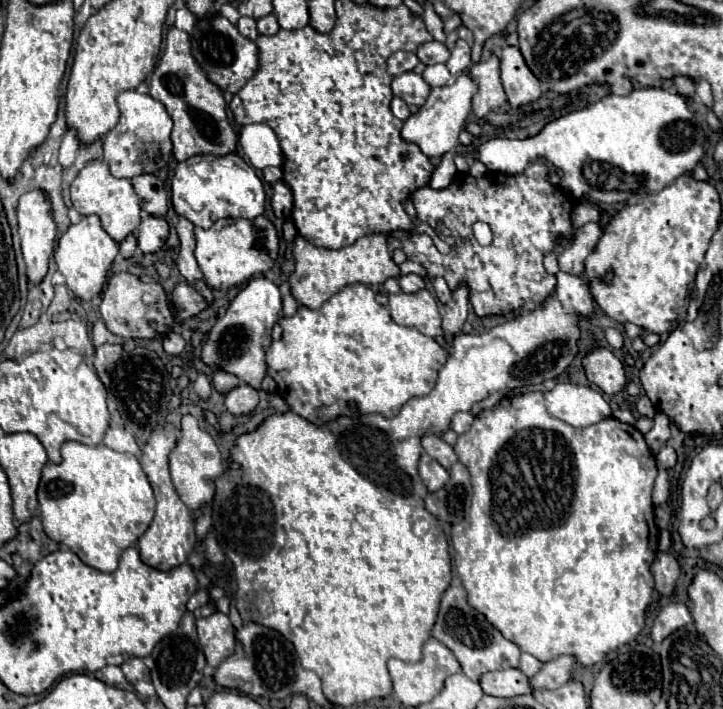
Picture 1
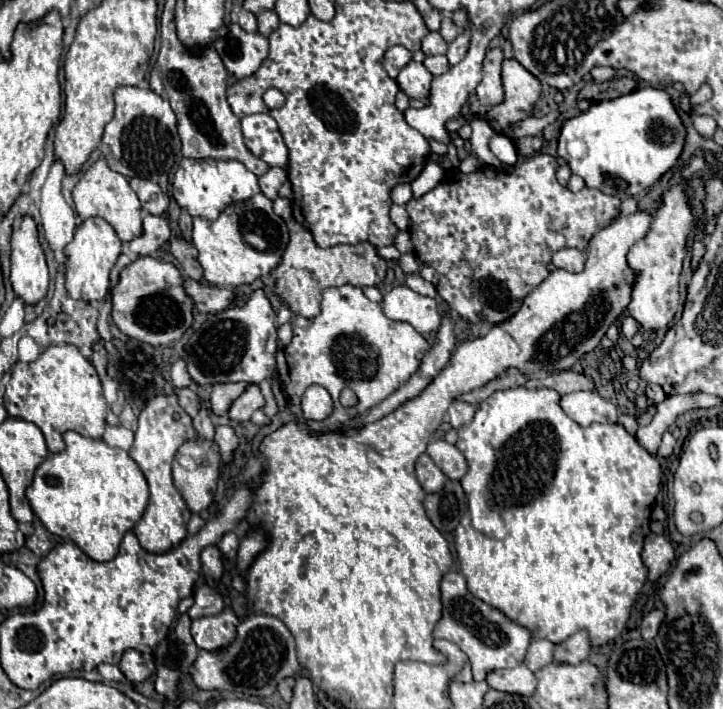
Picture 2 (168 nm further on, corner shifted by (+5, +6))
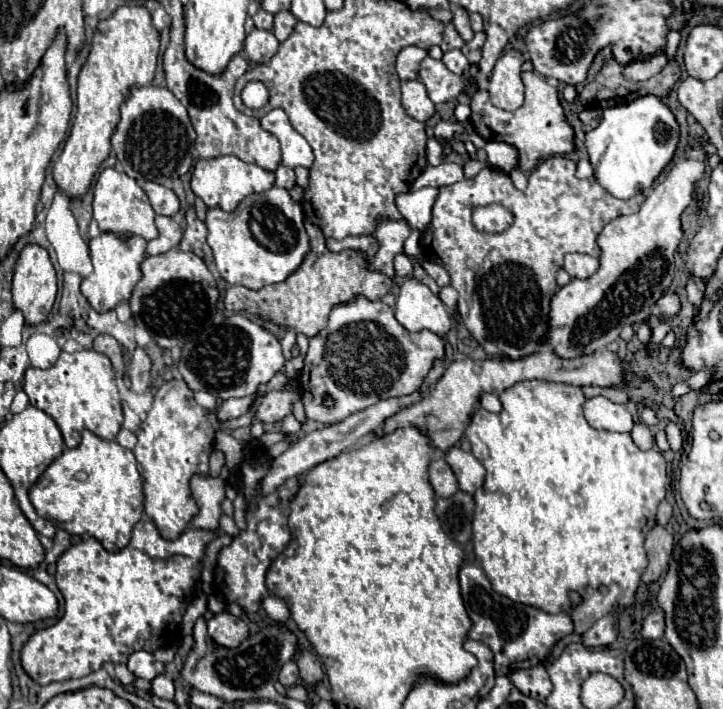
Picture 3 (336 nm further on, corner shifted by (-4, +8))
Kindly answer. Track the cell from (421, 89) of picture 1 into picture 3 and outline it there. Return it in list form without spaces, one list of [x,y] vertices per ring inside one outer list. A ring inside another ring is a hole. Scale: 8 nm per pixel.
[[[427,56],[421,62],[421,76],[419,78],[427,86],[429,98],[435,104],[457,98],[461,94],[461,90],[465,88],[465,82],[461,76],[453,74],[441,60],[435,60],[431,56]]]

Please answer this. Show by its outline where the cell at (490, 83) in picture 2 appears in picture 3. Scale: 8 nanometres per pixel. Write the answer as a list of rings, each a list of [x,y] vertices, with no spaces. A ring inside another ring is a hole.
[[[507,50],[497,60],[489,78],[489,96],[497,108],[517,110],[523,104],[525,86],[521,80],[521,66],[525,60],[527,58],[517,50]]]

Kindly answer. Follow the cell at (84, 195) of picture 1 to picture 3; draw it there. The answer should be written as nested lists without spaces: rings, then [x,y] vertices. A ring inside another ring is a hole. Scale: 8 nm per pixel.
[[[105,168],[93,188],[93,218],[97,220],[101,232],[113,232],[117,238],[125,240],[131,236],[143,236],[145,240],[157,238],[155,228],[155,212],[149,204],[147,194],[141,190],[141,186],[129,178],[125,172],[119,172],[115,168]]]

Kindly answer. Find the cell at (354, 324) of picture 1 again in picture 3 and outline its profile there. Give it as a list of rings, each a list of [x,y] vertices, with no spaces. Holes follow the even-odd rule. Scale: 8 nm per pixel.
[[[357,296],[355,300],[347,304],[335,306],[331,310],[327,328],[309,340],[309,352],[305,356],[305,366],[299,374],[305,414],[307,418],[329,426],[329,424],[337,424],[345,420],[347,416],[355,412],[361,412],[377,404],[379,400],[393,398],[393,396],[409,396],[423,386],[425,376],[433,368],[433,362],[443,356],[445,356],[445,342],[441,340],[441,336],[429,330],[421,330],[417,334],[407,332],[397,322],[393,308],[389,308],[381,300],[371,302],[371,300],[365,300],[363,296]],[[325,398],[331,398],[333,406],[323,406]]]

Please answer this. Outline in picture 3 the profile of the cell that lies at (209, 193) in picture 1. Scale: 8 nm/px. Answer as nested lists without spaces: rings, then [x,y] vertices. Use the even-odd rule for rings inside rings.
[[[219,156],[209,160],[199,160],[195,164],[191,188],[209,208],[219,206],[225,212],[231,212],[245,196],[251,196],[255,192],[265,192],[273,186],[273,182],[275,182],[275,174],[271,170],[265,170],[257,164],[247,164],[237,156]]]

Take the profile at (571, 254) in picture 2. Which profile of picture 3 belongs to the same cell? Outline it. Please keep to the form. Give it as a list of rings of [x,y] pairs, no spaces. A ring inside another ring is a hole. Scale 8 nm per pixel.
[[[567,254],[563,264],[563,270],[571,278],[579,278],[579,280],[587,280],[597,272],[597,268],[599,268],[599,260],[587,254]]]

